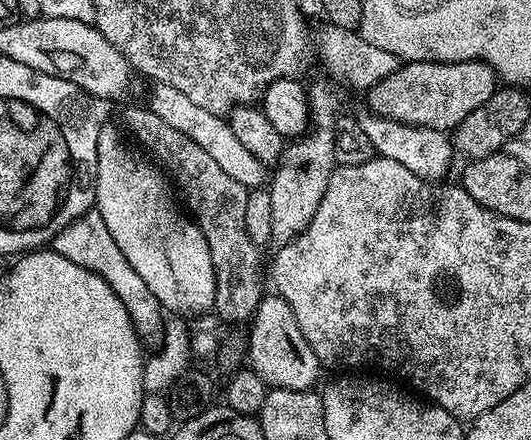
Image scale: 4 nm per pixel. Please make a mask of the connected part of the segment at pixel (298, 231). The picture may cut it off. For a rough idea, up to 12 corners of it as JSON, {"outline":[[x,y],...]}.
{"outline":[[307,88],[310,126],[271,176],[272,237],[314,221],[338,164],[336,99]]}

